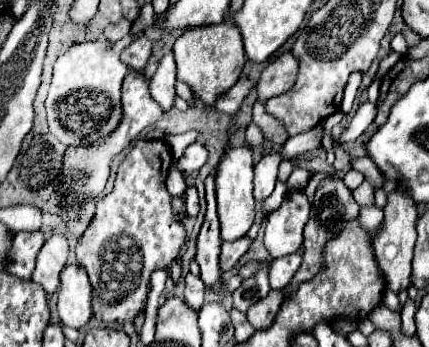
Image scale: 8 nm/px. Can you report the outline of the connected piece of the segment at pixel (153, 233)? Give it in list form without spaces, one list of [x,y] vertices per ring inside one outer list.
[[[164,140],[137,141],[117,171],[113,191],[99,199],[97,213],[75,247],[75,257],[87,269],[93,285],[93,317],[103,323],[125,323],[143,313],[151,289],[149,277],[155,269],[165,269],[175,283],[181,279],[179,249],[187,233],[173,215],[173,197],[165,187],[171,165],[173,157]]]

